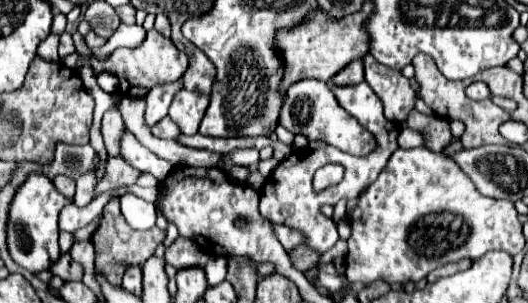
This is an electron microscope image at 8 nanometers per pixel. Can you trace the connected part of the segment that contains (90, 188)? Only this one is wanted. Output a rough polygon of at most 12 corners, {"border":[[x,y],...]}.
{"border":[[94,157],[92,171],[76,179],[74,203],[84,207],[94,197],[100,157]]}

